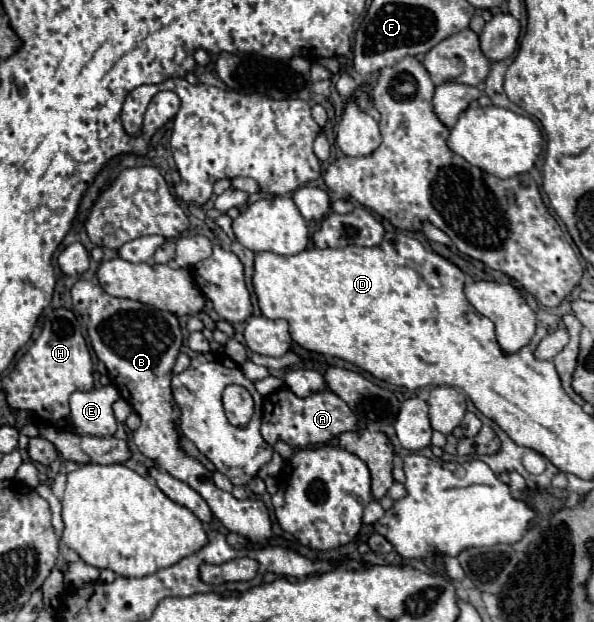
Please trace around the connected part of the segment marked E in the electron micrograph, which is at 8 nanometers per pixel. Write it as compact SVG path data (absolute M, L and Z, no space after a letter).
M105 385L91 391L77 391L71 395L71 423L79 435L113 437L117 431L117 419L113 415L113 403L121 395L115 385Z

